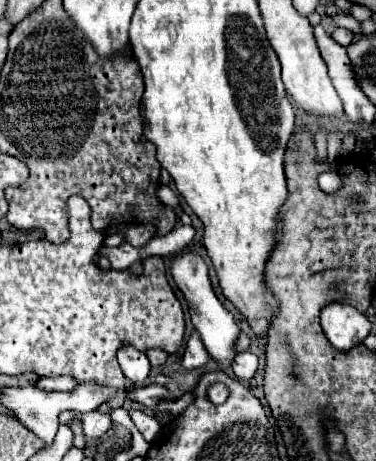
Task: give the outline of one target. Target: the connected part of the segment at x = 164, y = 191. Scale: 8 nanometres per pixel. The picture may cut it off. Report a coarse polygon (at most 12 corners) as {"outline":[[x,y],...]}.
{"outline":[[160,185],[157,196],[165,205],[178,207],[178,196],[169,186]]}

